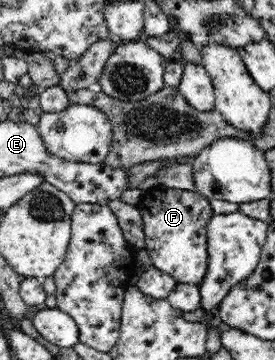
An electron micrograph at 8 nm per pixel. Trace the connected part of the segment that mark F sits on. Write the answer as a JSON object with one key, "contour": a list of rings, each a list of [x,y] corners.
{"contour":[[[160,184],[158,187],[144,192],[137,207],[142,213],[146,236],[144,249],[149,253],[151,265],[172,276],[177,283],[200,285],[208,270],[207,224],[214,215],[214,211],[210,207],[210,199],[196,191],[168,188]]]}

